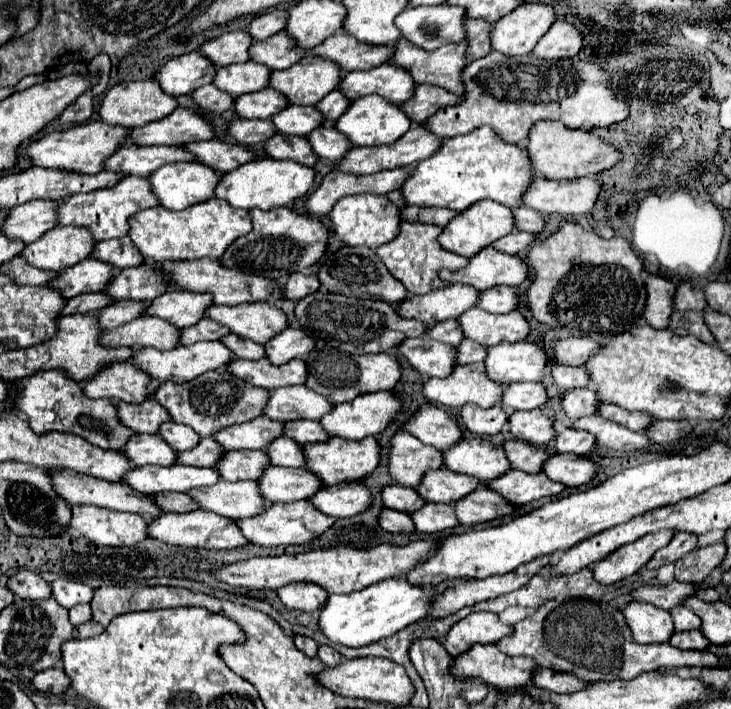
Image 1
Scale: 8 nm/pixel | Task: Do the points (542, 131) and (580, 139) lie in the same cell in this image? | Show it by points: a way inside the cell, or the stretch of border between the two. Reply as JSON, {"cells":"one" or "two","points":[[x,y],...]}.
{"cells":"one","points":[[561,137]]}

